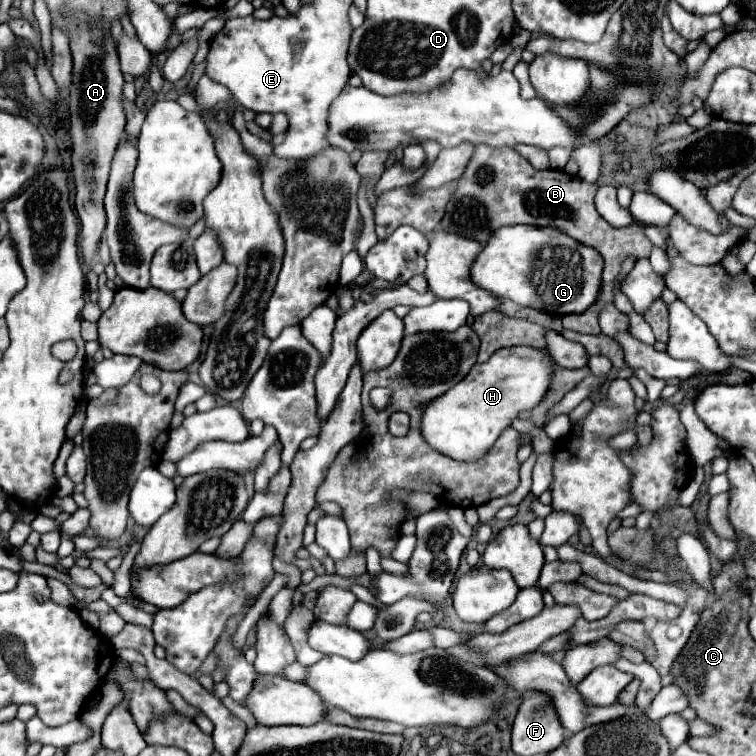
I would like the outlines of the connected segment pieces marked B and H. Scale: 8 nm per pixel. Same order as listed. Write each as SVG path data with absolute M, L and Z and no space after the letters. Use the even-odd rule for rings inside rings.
M475 146L475 152L463 176L457 180L457 190L453 192L445 208L445 216L437 228L485 244L491 238L491 234L503 226L511 226L511 224L551 226L551 228L559 228L563 234L575 238L577 242L595 248L605 260L601 296L589 310L581 314L563 316L563 328L581 334L601 334L597 318L605 304L613 304L615 290L621 288L623 260L649 258L653 244L643 234L643 224L639 222L633 222L625 228L613 228L609 224L607 228L607 222L595 208L597 190L599 190L597 184L589 184L563 170L535 170L515 150L507 150L507 148L491 150L489 146ZM521 196L523 196L523 208L521 208Z
M525 346L501 348L487 362L475 364L467 378L453 386L443 398L425 406L423 436L435 450L459 462L477 462L511 426L523 410L533 410L551 386L555 362L549 354Z

